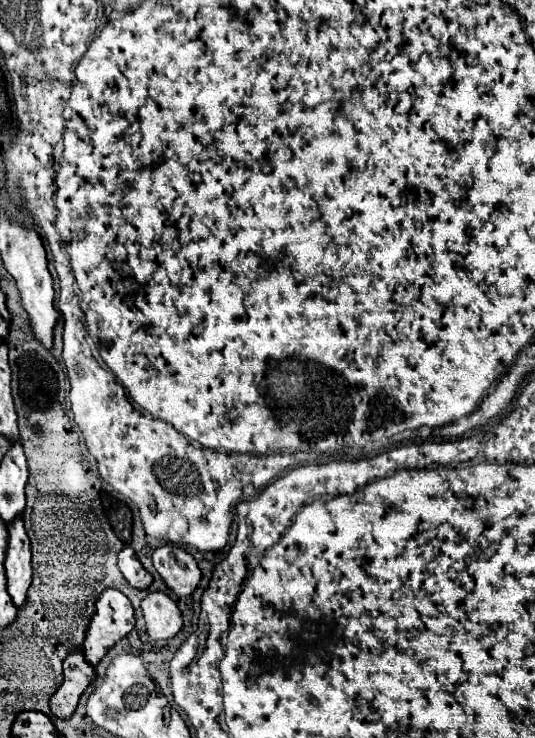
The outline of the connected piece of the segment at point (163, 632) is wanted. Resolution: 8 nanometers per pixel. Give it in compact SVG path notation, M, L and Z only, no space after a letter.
M150 591L142 601L146 633L152 639L172 639L182 629L178 605L162 591Z

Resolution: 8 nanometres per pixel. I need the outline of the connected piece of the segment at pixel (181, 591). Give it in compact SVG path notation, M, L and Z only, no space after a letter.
M162 545L152 553L152 561L164 583L178 595L190 595L200 583L200 569L190 553L176 545Z

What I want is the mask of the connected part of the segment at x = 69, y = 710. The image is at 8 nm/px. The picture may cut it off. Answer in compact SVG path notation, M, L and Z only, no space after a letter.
M72 651L64 659L64 683L50 697L52 715L58 719L68 719L78 705L80 695L96 677L94 667L88 665L82 651Z

